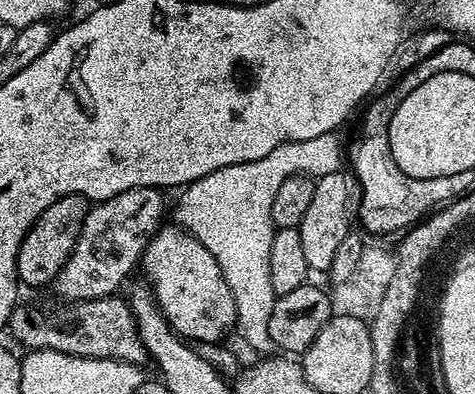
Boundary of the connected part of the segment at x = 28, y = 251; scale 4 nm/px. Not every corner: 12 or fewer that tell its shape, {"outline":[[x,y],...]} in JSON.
{"outline":[[67,195],[34,221],[16,278],[49,286],[72,256],[89,200]]}

